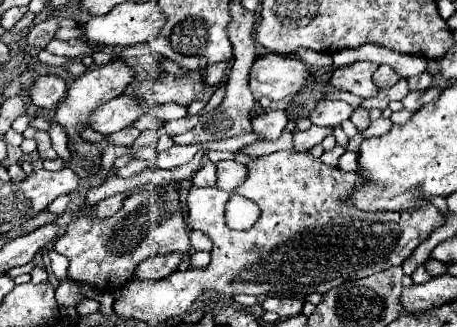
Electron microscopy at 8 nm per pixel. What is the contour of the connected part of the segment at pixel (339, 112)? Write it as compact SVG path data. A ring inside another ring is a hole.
M319 101L317 107L309 113L309 121L321 127L335 127L347 121L353 113L353 107L345 101Z

